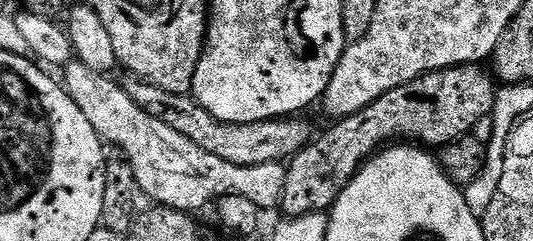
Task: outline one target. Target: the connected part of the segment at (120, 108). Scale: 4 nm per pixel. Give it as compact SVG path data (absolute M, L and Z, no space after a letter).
M80 60L69 61L64 66L66 93L84 111L84 119L92 123L96 135L107 146L115 145L136 171L136 183L143 194L151 197L151 202L168 209L195 211L206 204L217 202L224 195L244 195L244 199L256 203L263 211L277 210L282 203L286 187L287 166L282 163L260 163L256 167L240 167L228 163L209 151L196 147L192 139L184 139L180 131L172 131L168 123L148 115L122 90L121 84L113 76L92 71Z

